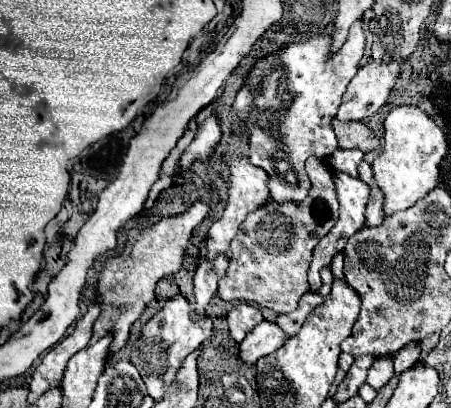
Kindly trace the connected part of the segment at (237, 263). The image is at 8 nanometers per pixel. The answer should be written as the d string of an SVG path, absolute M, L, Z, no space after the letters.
M310 157L306 161L308 177L310 177L310 193L304 205L270 205L266 203L264 207L252 211L246 221L240 225L236 237L230 243L228 251L228 271L224 279L220 281L218 287L218 297L222 301L242 301L242 303L256 303L260 307L268 307L276 313L290 313L298 307L298 301L304 293L310 291L306 271L312 261L312 251L316 243L336 225L338 221L338 199L334 193L334 183L332 183L332 169L326 159L316 159Z

